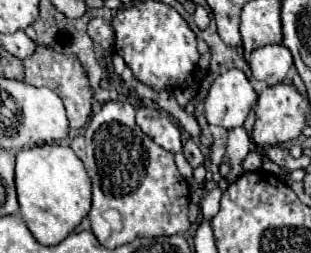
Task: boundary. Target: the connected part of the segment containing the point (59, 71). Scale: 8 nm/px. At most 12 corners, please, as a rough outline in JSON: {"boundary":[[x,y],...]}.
{"boundary":[[36,45],[24,81],[64,101],[70,127],[92,115],[94,89],[76,55]]}

